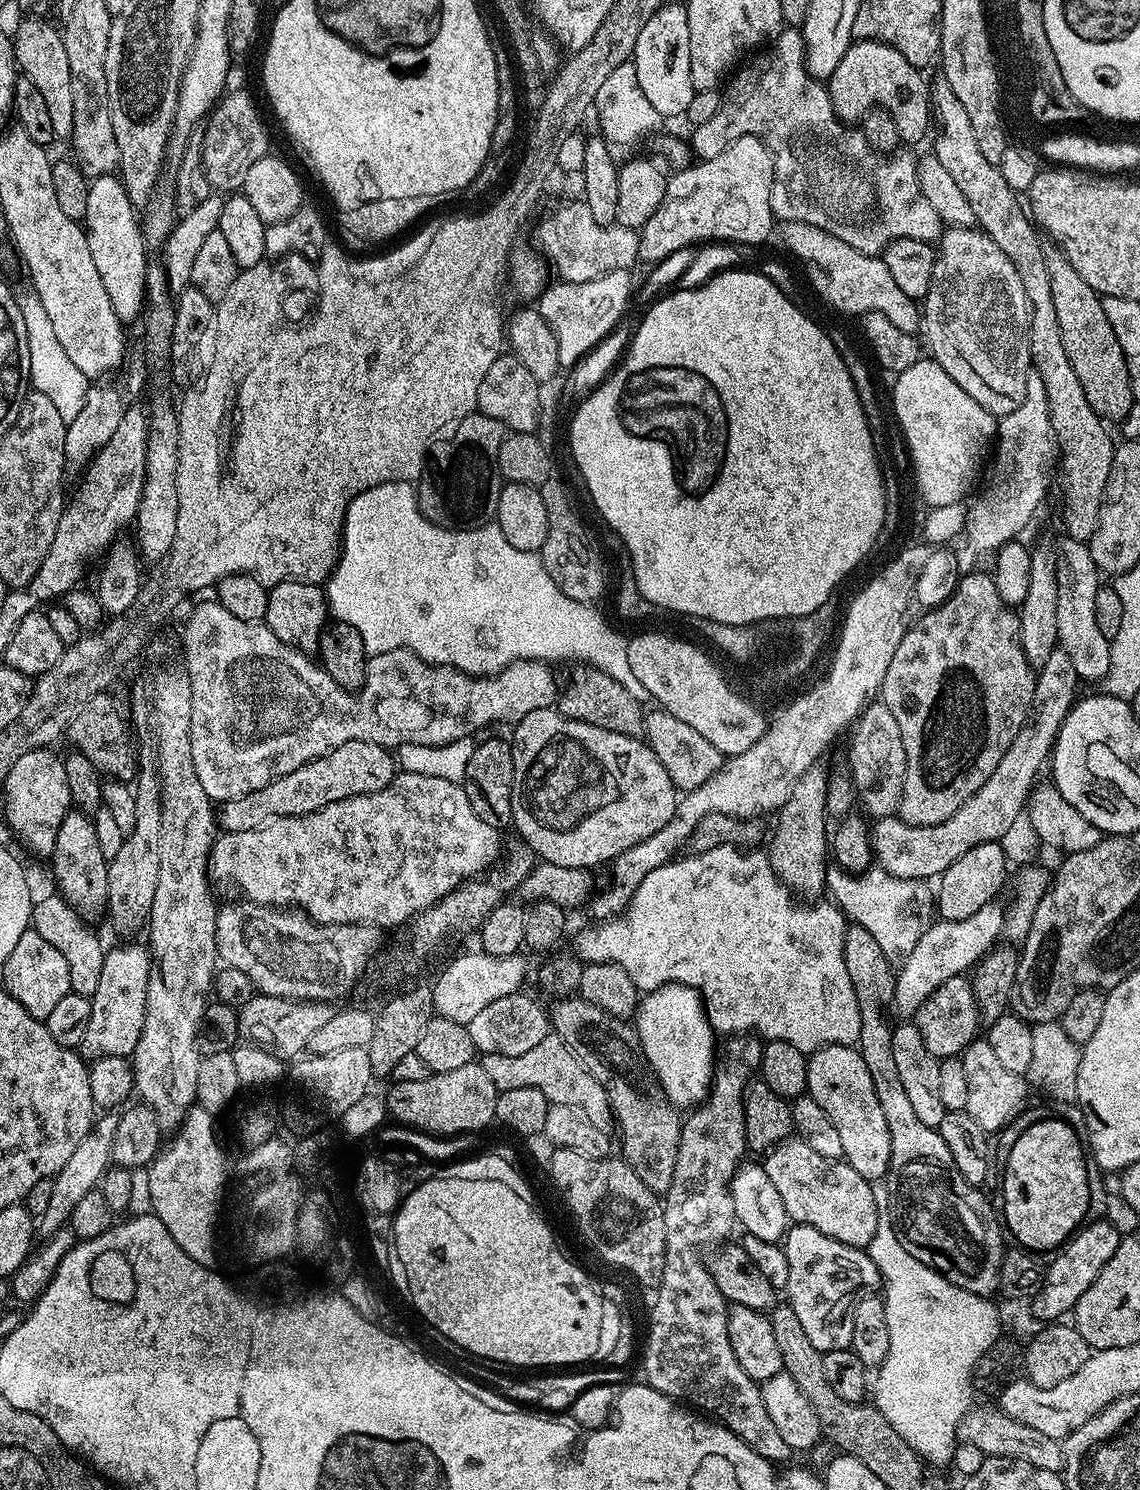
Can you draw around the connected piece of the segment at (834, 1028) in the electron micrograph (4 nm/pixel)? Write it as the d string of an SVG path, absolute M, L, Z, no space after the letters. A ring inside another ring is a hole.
M721 842L719 844L713 844L703 849L705 852L700 852L697 856L688 856L685 860L681 858L673 858L668 861L667 864L658 866L654 870L650 870L650 874L646 874L646 878L642 878L642 882L638 886L638 890L633 894L632 900L628 904L627 908L623 912L605 919L597 928L584 928L576 936L576 948L574 947L575 955L579 956L581 960L587 963L606 963L612 961L617 963L618 966L622 966L623 970L626 970L630 974L630 978L633 979L634 986L636 986L641 993L647 994L652 992L655 988L661 988L663 984L685 984L690 986L695 992L700 993L700 999L704 1001L704 1012L708 1015L708 1021L712 1027L712 1031L717 1034L759 1034L765 1041L769 1040L781 1040L782 1042L790 1042L794 1046L798 1046L798 1050L802 1050L805 1054L811 1054L816 1051L817 1048L826 1046L827 1044L851 1044L855 1045L860 1038L860 1015L858 1014L858 998L854 998L854 986L850 986L850 974L846 974L846 962L844 961L844 929L846 927L843 919L836 920L832 924L832 912L834 908L831 903L820 904L824 902L801 902L792 893L790 889L784 884L780 883L780 880L774 874L774 870L770 866L768 861L767 851L760 850L760 852L752 852L756 850L745 850L743 847L737 846L732 842Z

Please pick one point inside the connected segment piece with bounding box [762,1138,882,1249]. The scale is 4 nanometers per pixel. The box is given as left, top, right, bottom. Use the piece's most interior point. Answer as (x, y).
(830, 1195)

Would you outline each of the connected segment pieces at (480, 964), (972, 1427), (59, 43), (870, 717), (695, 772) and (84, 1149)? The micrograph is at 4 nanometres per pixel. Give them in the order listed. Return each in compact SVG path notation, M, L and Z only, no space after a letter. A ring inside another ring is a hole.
M483 950L464 952L456 956L440 972L436 981L431 981L432 1007L435 1015L445 1016L459 1024L470 1023L490 1002L506 998L521 991L525 986L524 979L529 979L528 960L524 954L514 956L491 956Z
M977 1403L969 1408L968 1413L956 1430L959 1443L972 1444L983 1456L1017 1457L1051 1472L1060 1472L1064 1465L1063 1445L1048 1434L1039 1433L1034 1427L1026 1426L1010 1418L998 1407Z
M24 18L14 31L14 47L16 63L19 71L42 93L46 101L46 110L50 114L50 122L54 122L54 134L57 138L68 138L74 126L74 110L76 109L77 85L70 74L70 58L66 54L64 37L61 29L47 24L44 18Z
M872 702L860 713L850 735L852 735L852 745L848 748L846 767L852 774L856 795L863 811L872 818L893 815L900 806L906 774L906 750L902 746L902 730L898 730L898 721L894 719L894 714L890 714L890 710L883 702Z
M659 706L645 711L643 739L648 748L654 750L658 762L662 762L666 774L670 774L672 785L681 793L692 792L702 786L702 782L710 779L724 765L726 759L718 746L712 745L707 738L702 738L698 730L686 726L686 722L674 718L674 714Z
M106 1112L99 1115L86 1132L85 1137L78 1142L77 1149L70 1154L69 1161L62 1166L56 1175L51 1179L52 1186L50 1192L50 1201L48 1206L39 1213L36 1220L36 1232L40 1237L50 1236L56 1233L64 1223L71 1219L74 1205L88 1192L93 1191L98 1185L105 1170L111 1163L111 1139L114 1138L114 1129L117 1125L118 1114Z

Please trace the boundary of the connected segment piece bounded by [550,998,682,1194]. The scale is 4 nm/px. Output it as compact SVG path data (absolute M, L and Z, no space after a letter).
M560 998L553 1004L556 1005L550 1008L550 1024L555 1035L564 1039L568 1049L606 1090L615 1127L620 1127L618 1144L624 1147L623 1159L652 1192L667 1192L678 1154L682 1116L656 1081L635 1027L627 1019L611 1016L581 998Z

